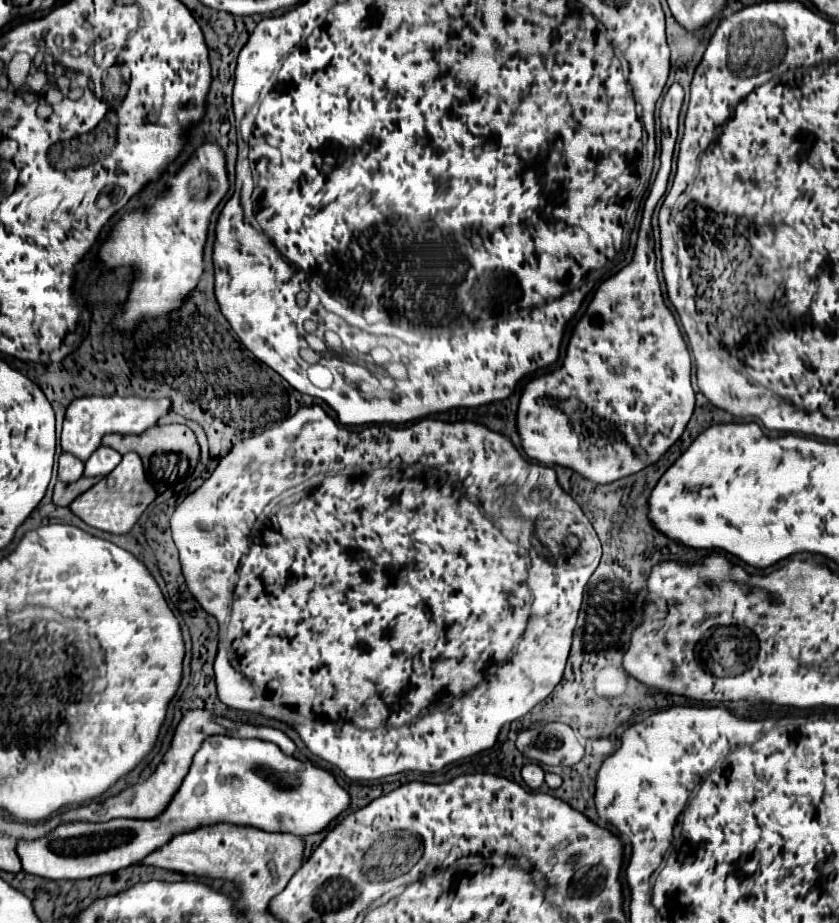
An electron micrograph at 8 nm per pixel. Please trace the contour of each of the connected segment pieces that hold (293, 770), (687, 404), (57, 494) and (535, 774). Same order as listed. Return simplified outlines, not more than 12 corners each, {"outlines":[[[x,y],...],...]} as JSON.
{"outlines":[[[213,735],[157,817],[19,839],[23,871],[89,879],[175,829],[245,823],[303,837],[349,805],[275,743]],[[651,215],[631,263],[597,287],[561,369],[525,383],[529,459],[597,485],[657,463],[695,409],[661,297]],[[79,477],[73,483],[57,481],[53,503],[67,507],[101,477]],[[537,763],[523,767],[521,777],[531,789],[543,785],[543,769]]]}

